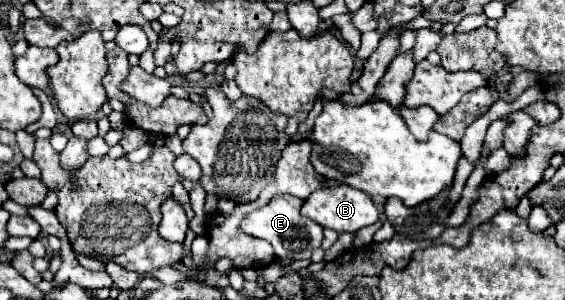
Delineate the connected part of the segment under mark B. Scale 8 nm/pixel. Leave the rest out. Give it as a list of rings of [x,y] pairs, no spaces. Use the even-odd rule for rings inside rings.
[[[336,185],[336,187],[328,187],[328,189],[318,189],[314,191],[302,205],[302,215],[316,221],[322,227],[330,227],[338,233],[350,231],[356,233],[360,227],[372,225],[378,221],[378,209],[372,203],[370,195],[362,193],[360,189],[354,189],[350,185]]]

